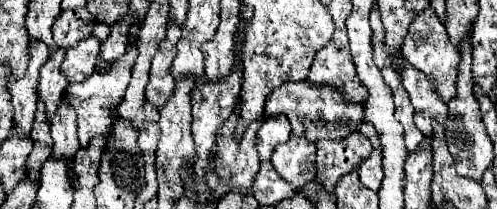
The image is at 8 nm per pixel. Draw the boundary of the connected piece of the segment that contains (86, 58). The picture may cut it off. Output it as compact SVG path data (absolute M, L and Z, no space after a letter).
M96 36L80 40L74 48L66 52L66 58L62 62L62 74L68 78L70 84L82 82L90 74L94 74L98 52L100 52L100 40Z

